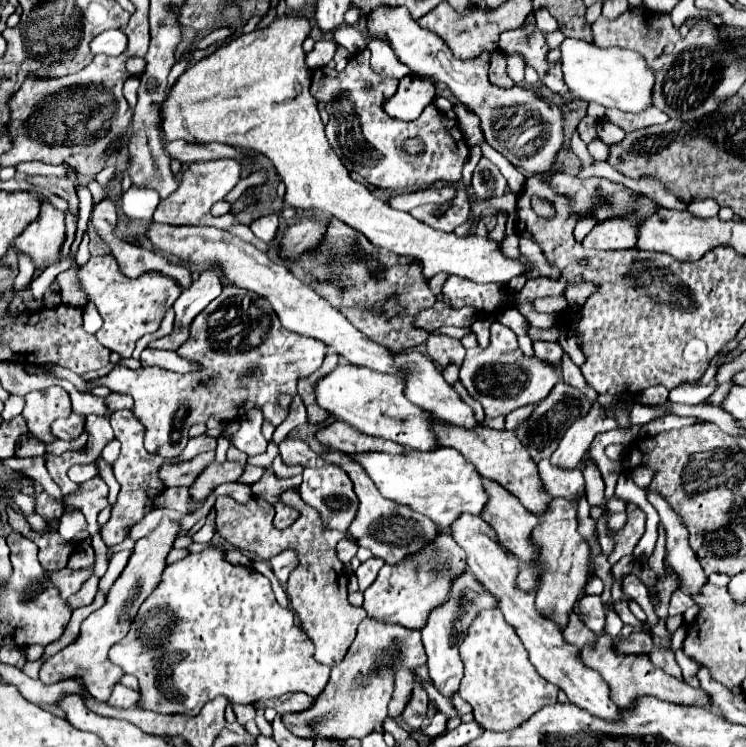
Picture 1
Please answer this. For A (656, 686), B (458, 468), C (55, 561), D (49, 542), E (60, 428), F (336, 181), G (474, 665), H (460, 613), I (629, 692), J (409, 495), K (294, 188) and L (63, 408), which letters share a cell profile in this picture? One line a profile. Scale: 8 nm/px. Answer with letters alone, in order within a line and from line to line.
A I
B J
C D
E
F K
G
H
L

